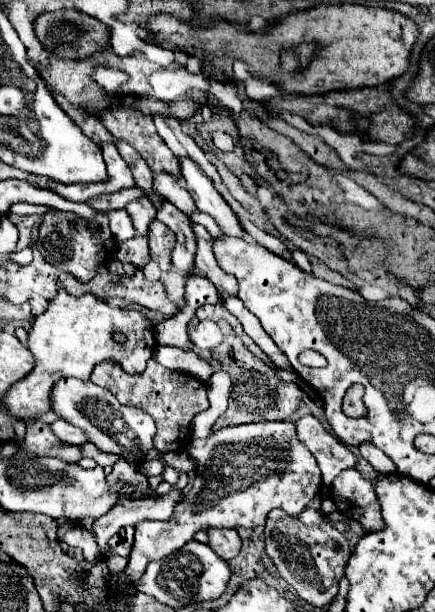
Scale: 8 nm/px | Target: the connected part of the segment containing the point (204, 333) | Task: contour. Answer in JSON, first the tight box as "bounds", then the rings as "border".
{"bounds":[188,319,224,351],"border":[[[204,319],[194,329],[188,329],[188,335],[190,335],[192,343],[202,351],[212,351],[212,349],[220,347],[220,343],[224,341],[222,329],[218,327],[218,323],[214,323],[210,319]]]}

